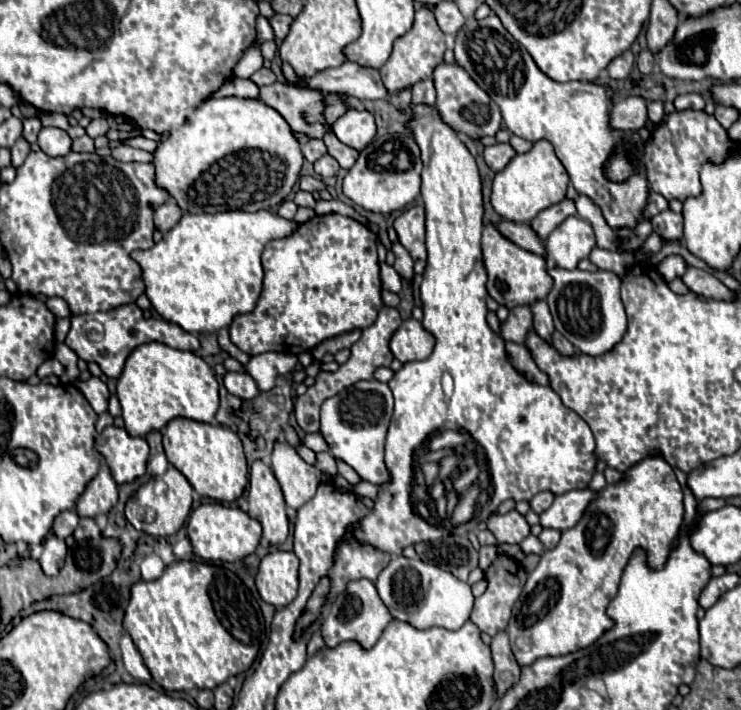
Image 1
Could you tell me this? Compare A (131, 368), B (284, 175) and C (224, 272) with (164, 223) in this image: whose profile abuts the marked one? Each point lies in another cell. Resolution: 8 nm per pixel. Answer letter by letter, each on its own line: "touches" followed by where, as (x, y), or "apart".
A: apart
B: touches (178, 205)
C: touches (174, 224)

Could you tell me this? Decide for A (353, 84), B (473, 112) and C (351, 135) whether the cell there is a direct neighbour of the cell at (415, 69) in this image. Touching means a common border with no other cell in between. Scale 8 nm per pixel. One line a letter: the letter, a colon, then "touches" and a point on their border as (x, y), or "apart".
A: touches (382, 83)
B: touches (434, 68)
C: apart

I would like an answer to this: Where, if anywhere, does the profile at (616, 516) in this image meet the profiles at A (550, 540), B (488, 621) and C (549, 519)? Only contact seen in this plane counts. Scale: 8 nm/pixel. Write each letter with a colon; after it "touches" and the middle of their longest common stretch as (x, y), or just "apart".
A: touches (556, 544)
B: touches (515, 601)
C: touches (582, 514)

